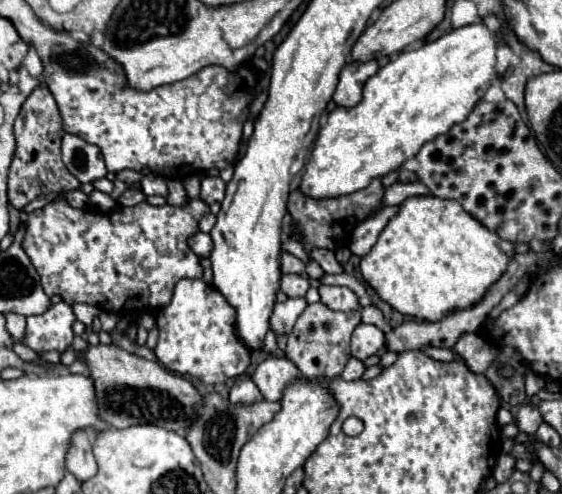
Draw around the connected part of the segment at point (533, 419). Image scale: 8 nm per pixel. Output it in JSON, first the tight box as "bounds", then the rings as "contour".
{"bounds":[516,403,544,435],"contour":[[[524,403],[524,405],[520,407],[516,419],[518,419],[520,431],[524,431],[524,433],[528,433],[528,435],[534,435],[536,429],[540,427],[540,423],[544,421],[542,415],[540,415],[538,405],[534,405],[534,403]]]}

